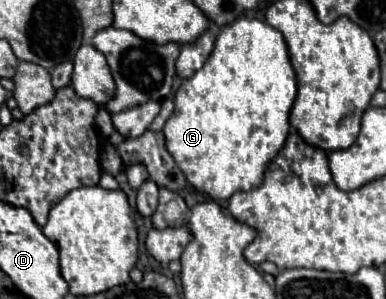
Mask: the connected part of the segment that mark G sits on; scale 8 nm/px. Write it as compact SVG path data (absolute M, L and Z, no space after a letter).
M239 18L233 24L221 28L215 48L203 68L191 78L183 80L175 92L175 110L163 128L167 150L183 170L187 182L211 200L227 200L235 192L253 190L263 184L263 176L271 160L285 144L295 96L297 78L283 34L257 18Z

